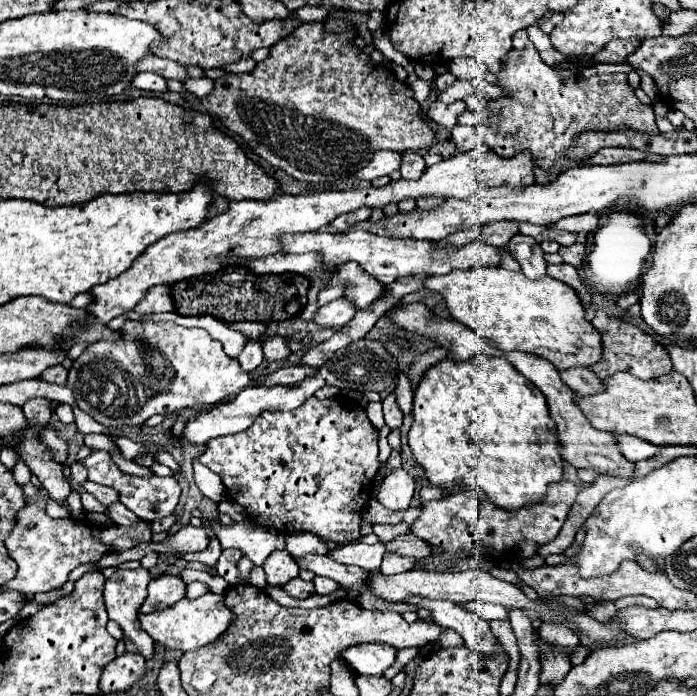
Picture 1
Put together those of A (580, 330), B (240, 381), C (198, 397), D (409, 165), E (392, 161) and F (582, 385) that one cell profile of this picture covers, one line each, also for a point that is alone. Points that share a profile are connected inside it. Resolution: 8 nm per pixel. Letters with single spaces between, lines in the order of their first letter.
A
B C
D
E
F

